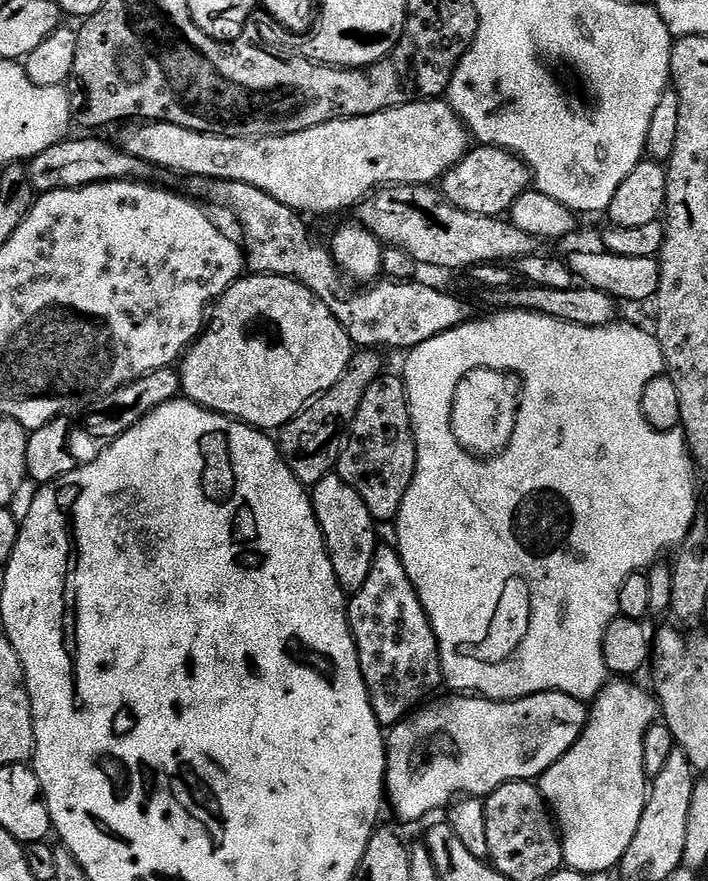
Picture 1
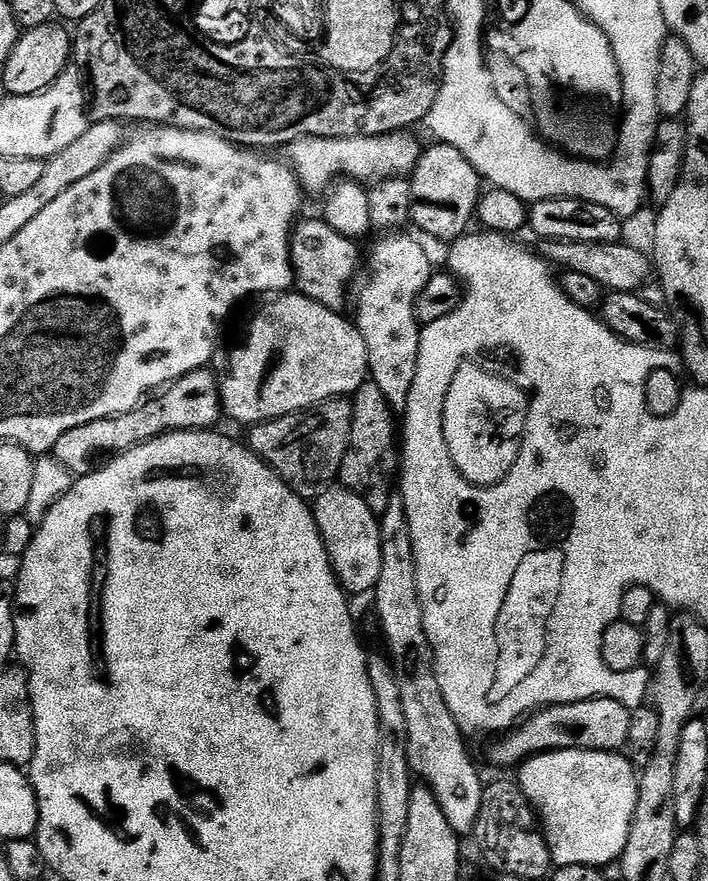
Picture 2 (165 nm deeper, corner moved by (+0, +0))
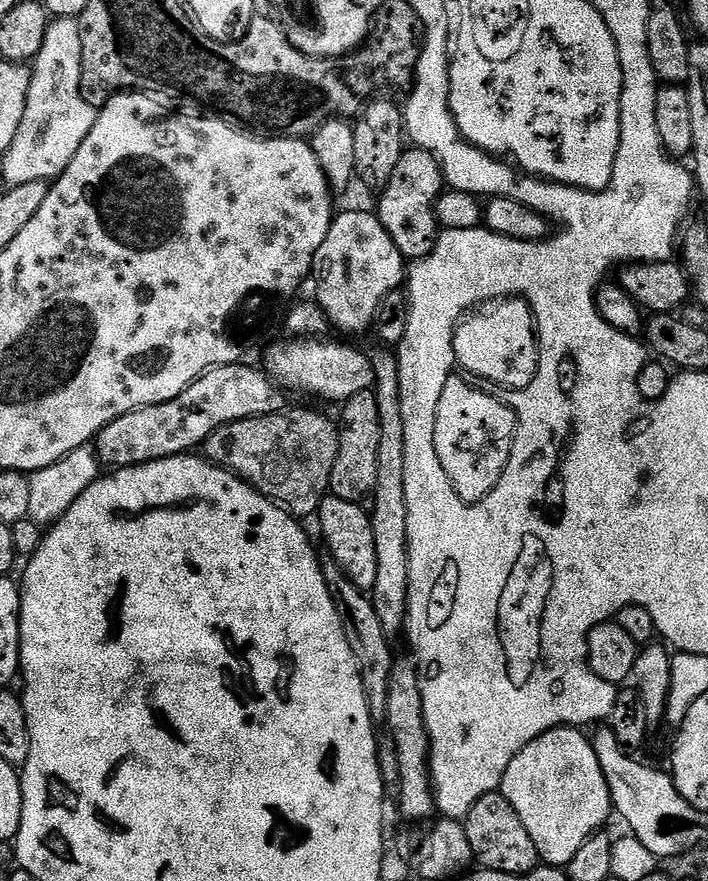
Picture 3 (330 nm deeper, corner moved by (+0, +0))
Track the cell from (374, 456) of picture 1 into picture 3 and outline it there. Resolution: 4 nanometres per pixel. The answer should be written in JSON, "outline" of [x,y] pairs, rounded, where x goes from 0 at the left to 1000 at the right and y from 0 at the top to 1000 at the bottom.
{"outline":[[[523,444],[500,447],[500,452],[484,455],[482,463],[486,464],[477,471],[480,510],[463,553],[468,562],[513,573],[524,564],[534,547],[534,501],[540,497],[540,484],[534,474],[531,446]]]}

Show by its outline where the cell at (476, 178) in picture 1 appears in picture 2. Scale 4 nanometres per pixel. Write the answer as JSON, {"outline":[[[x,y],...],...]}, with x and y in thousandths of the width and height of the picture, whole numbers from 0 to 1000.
{"outline":[[[610,161],[605,169],[592,174],[588,190],[579,196],[579,212],[582,215],[582,233],[576,240],[576,247],[581,258],[588,258],[590,262],[600,263],[605,268],[612,268],[616,272],[633,272],[643,275],[662,262],[661,253],[668,253],[672,234],[678,230],[681,221],[681,201],[658,184],[658,179],[641,166]]]}

